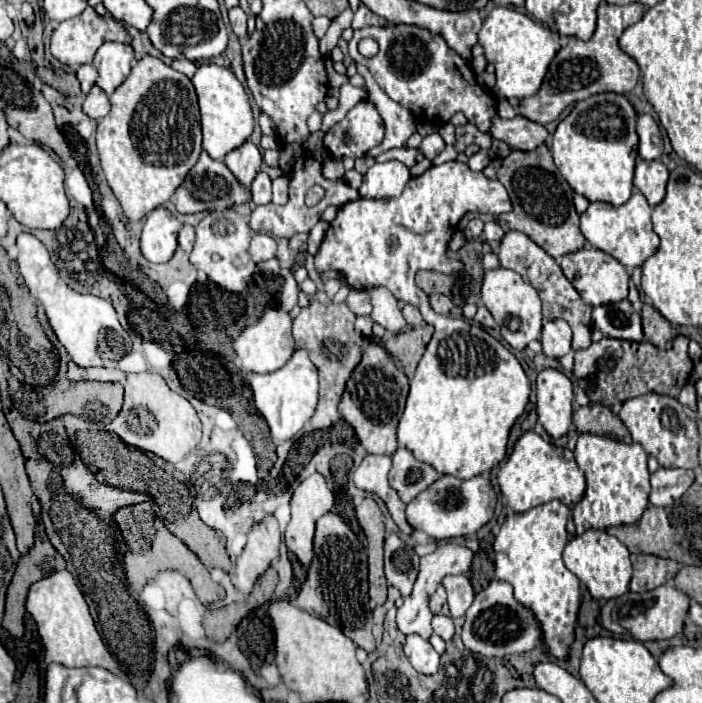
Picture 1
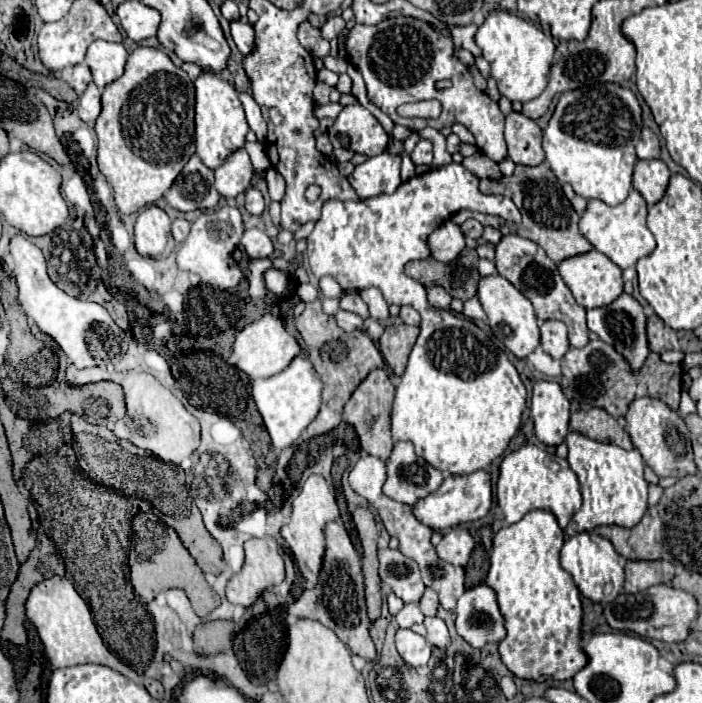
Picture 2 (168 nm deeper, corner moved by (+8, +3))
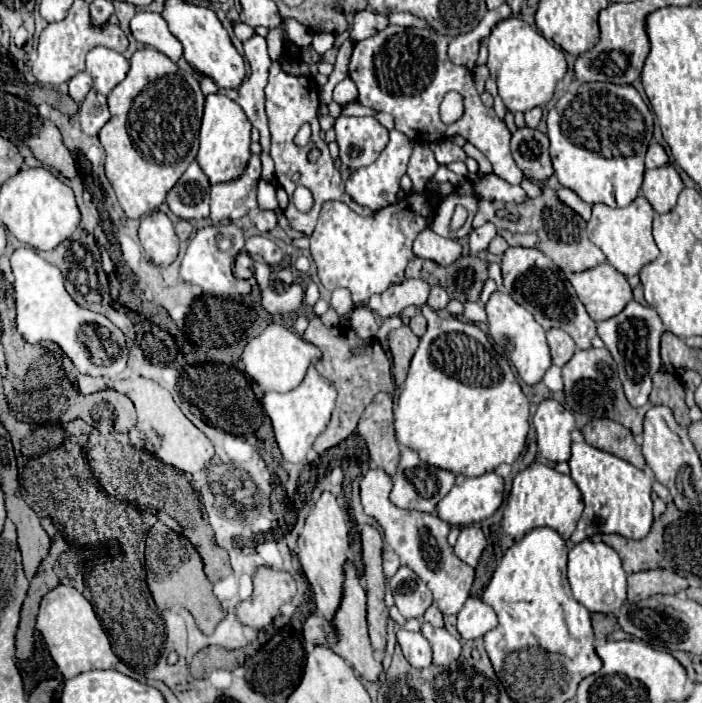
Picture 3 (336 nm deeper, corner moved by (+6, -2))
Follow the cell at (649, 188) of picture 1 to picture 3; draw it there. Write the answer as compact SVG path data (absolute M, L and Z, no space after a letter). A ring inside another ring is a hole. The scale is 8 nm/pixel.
M672 165L648 169L644 173L642 195L650 201L656 213L668 213L672 207L676 207L676 199L682 189L684 183Z

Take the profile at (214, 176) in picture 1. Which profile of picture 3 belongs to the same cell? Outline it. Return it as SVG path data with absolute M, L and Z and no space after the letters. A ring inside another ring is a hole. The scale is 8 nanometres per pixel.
M192 161L184 175L178 179L178 183L170 189L166 203L170 211L180 219L204 219L210 215L208 191L208 177L202 173L200 165Z

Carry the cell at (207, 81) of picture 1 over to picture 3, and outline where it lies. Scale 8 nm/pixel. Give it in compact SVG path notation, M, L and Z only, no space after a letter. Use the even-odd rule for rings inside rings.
M208 95L204 105L204 117L200 127L200 149L196 155L196 161L200 163L202 171L210 179L212 185L226 183L232 179L238 179L244 173L244 167L250 159L250 129L248 117L244 115L242 107L228 99L226 95Z

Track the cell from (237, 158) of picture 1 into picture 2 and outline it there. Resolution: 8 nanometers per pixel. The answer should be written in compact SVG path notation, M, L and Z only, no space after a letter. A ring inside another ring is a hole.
M244 148L236 150L222 162L222 166L216 168L216 188L224 198L232 198L240 192L244 192L250 186L252 180L252 162Z

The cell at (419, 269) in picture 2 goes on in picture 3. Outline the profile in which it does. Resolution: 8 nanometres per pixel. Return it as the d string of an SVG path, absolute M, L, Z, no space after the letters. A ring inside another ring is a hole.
M466 255L448 267L440 267L436 261L414 257L406 267L406 277L424 279L428 285L442 285L452 299L462 303L478 301L488 279L488 263L480 257Z

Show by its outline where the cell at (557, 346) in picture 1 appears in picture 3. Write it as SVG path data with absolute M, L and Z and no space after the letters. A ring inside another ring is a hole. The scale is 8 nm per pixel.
M550 329L548 331L548 345L550 345L550 351L552 351L552 363L558 365L558 367L566 365L576 351L572 337L562 329Z

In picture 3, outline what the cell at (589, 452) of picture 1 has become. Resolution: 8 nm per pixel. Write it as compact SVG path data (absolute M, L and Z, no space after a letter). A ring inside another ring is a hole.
M584 441L572 445L572 459L568 465L570 477L582 491L586 505L578 527L570 537L574 543L580 543L594 533L618 533L628 539L642 539L648 535L652 527L652 481L646 471L636 469L628 461L600 451Z

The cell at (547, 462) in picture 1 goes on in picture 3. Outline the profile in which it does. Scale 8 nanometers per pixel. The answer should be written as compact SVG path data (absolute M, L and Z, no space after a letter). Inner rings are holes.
M532 463L530 467L526 467L514 477L512 491L504 509L502 529L514 541L522 539L528 531L536 527L550 527L562 539L570 539L583 510L584 503L582 503L580 489L576 487L570 475L562 475L556 469L546 467L546 464Z

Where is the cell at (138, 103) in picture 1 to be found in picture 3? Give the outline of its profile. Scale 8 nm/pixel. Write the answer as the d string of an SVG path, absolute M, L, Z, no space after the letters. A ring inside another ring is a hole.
M146 47L132 55L130 71L126 79L110 91L108 105L112 119L98 133L106 151L106 177L110 179L124 213L132 219L138 219L164 203L168 191L176 185L186 167L196 159L204 95L200 91L200 83L190 73L180 71L180 67L164 53Z

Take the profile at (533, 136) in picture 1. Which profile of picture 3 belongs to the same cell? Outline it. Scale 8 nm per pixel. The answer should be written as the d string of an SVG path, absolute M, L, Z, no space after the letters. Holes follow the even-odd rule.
M524 127L512 135L512 157L534 183L546 183L554 173L548 145L548 137L538 129Z

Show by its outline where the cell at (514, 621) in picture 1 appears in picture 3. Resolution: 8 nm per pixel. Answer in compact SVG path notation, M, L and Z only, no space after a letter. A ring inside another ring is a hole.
M470 597L458 613L458 633L464 639L478 639L496 627L496 613L482 599Z

